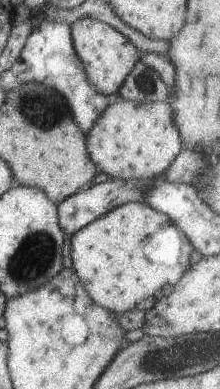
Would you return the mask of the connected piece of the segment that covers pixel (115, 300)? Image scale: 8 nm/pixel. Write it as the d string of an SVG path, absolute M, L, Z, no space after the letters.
M136 201L122 203L104 215L81 227L70 239L73 269L80 278L90 299L113 313L128 310L147 310L163 297L172 293L180 277L190 267L190 255L194 246L184 232L165 213Z

